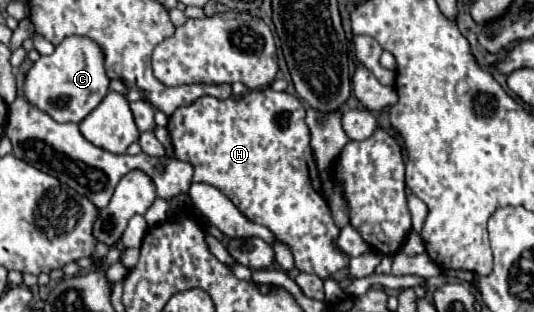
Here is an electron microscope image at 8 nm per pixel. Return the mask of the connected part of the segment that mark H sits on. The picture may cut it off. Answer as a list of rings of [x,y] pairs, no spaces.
[[[273,88],[249,90],[243,94],[243,98],[227,100],[201,96],[197,102],[177,108],[169,116],[167,130],[175,146],[175,158],[193,164],[193,182],[205,182],[219,188],[251,222],[267,226],[281,242],[289,244],[295,256],[295,266],[301,272],[327,278],[347,266],[349,256],[337,252],[333,246],[339,228],[333,224],[329,206],[321,196],[321,184],[309,148],[305,108],[299,98],[287,92],[275,92]]]

